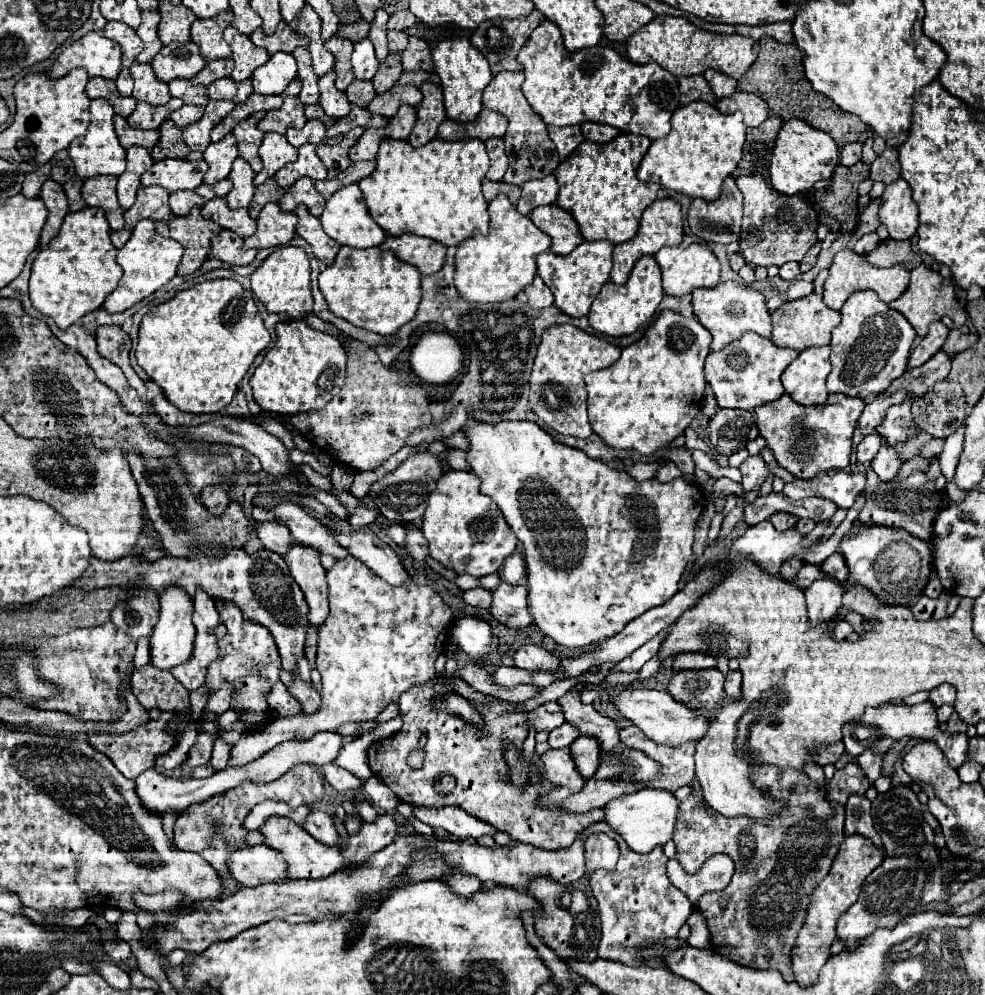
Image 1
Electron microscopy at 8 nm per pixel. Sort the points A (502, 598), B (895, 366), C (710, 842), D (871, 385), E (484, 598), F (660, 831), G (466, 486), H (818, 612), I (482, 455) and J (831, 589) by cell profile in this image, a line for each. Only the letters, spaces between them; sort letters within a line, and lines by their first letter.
A
B D
C
E
F
G
H J
I

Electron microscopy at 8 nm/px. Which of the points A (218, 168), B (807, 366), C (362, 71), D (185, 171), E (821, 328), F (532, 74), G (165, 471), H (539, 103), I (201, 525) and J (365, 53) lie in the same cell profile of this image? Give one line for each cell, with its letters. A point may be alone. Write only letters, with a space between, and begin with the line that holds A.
A
B
C J
D
E
F H
G I

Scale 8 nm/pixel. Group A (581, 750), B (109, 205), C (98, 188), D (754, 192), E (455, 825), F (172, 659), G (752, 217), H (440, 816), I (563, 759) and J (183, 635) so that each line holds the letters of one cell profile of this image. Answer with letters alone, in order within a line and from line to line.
A
B C
D G
E H
F J
I

